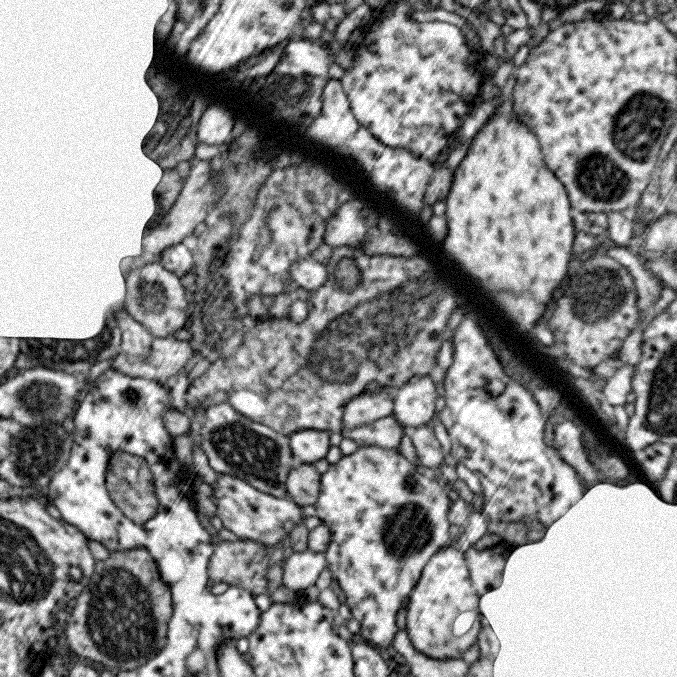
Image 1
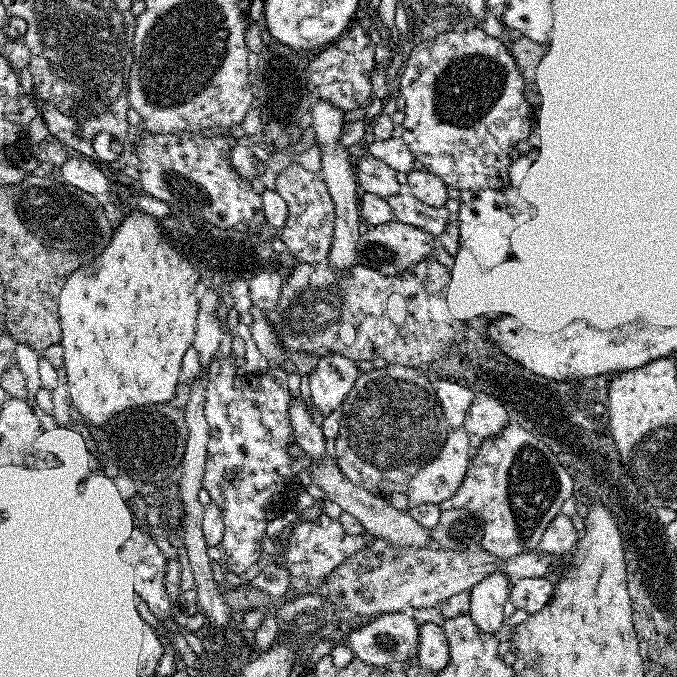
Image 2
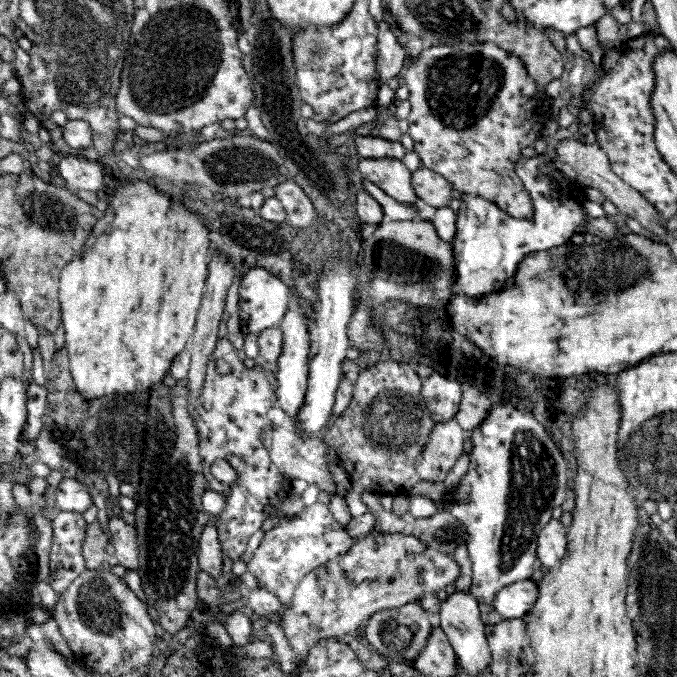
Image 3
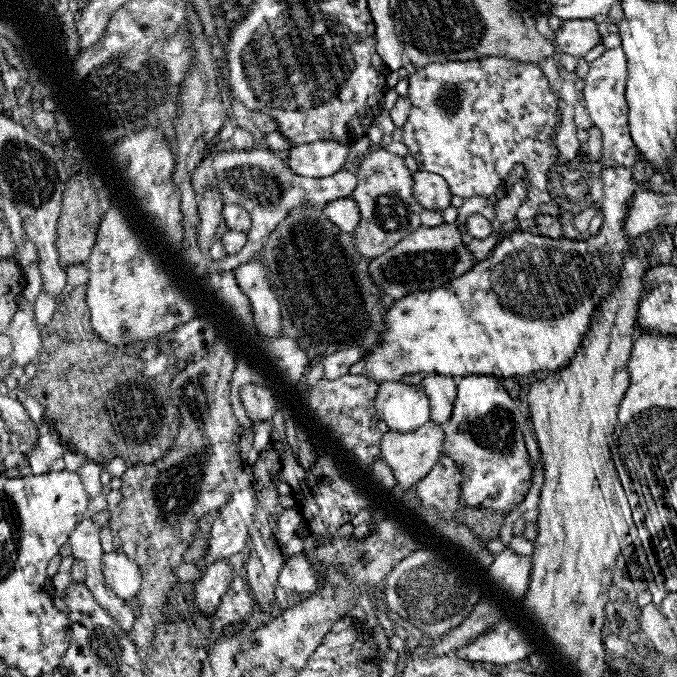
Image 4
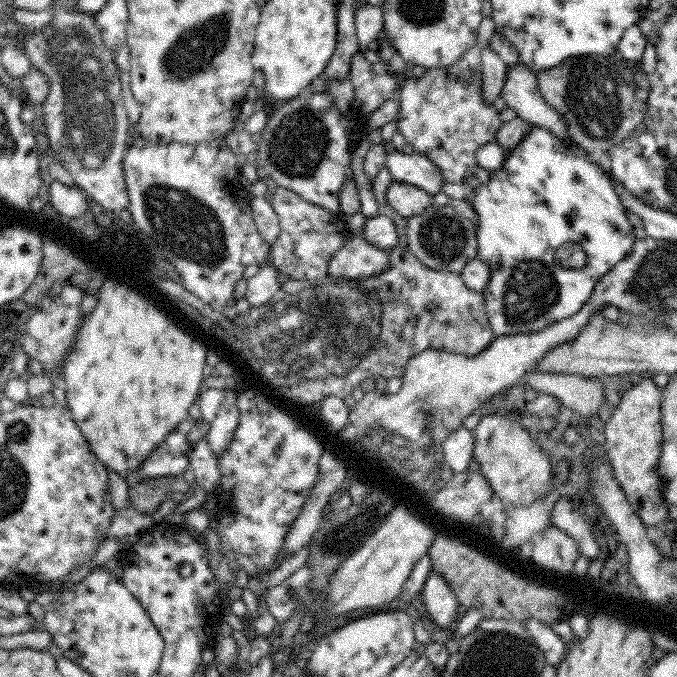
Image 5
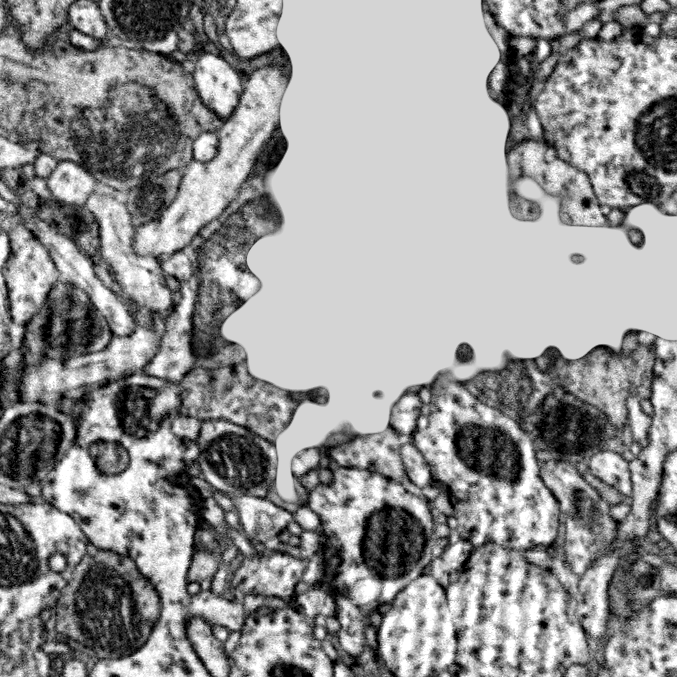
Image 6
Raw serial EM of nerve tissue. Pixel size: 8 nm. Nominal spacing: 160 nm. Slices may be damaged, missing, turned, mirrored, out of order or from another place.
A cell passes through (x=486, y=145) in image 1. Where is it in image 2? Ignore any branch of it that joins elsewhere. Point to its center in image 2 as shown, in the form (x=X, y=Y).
(x=128, y=317)

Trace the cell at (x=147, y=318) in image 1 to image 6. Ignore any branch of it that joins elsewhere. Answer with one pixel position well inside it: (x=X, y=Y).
(x=143, y=279)

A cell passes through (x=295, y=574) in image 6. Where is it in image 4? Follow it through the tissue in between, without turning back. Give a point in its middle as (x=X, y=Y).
(x=471, y=121)

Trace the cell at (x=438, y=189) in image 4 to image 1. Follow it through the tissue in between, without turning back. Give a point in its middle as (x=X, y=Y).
(x=304, y=487)

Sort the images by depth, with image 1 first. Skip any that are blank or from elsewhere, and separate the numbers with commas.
1, 6, 5, 2, 3, 4

